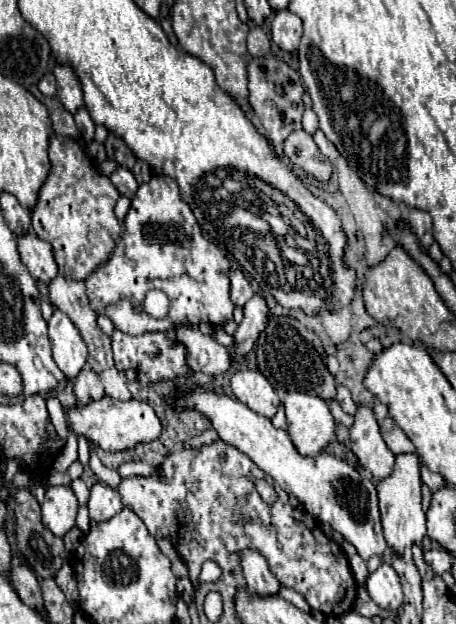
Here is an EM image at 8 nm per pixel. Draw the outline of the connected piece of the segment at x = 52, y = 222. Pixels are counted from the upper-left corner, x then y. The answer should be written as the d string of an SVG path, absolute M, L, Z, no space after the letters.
M52 138L50 162L52 172L32 210L32 228L42 240L52 244L60 274L64 278L84 280L108 260L122 232L122 224L114 216L114 206L120 194L112 188L110 178L96 170L86 150L74 140Z

